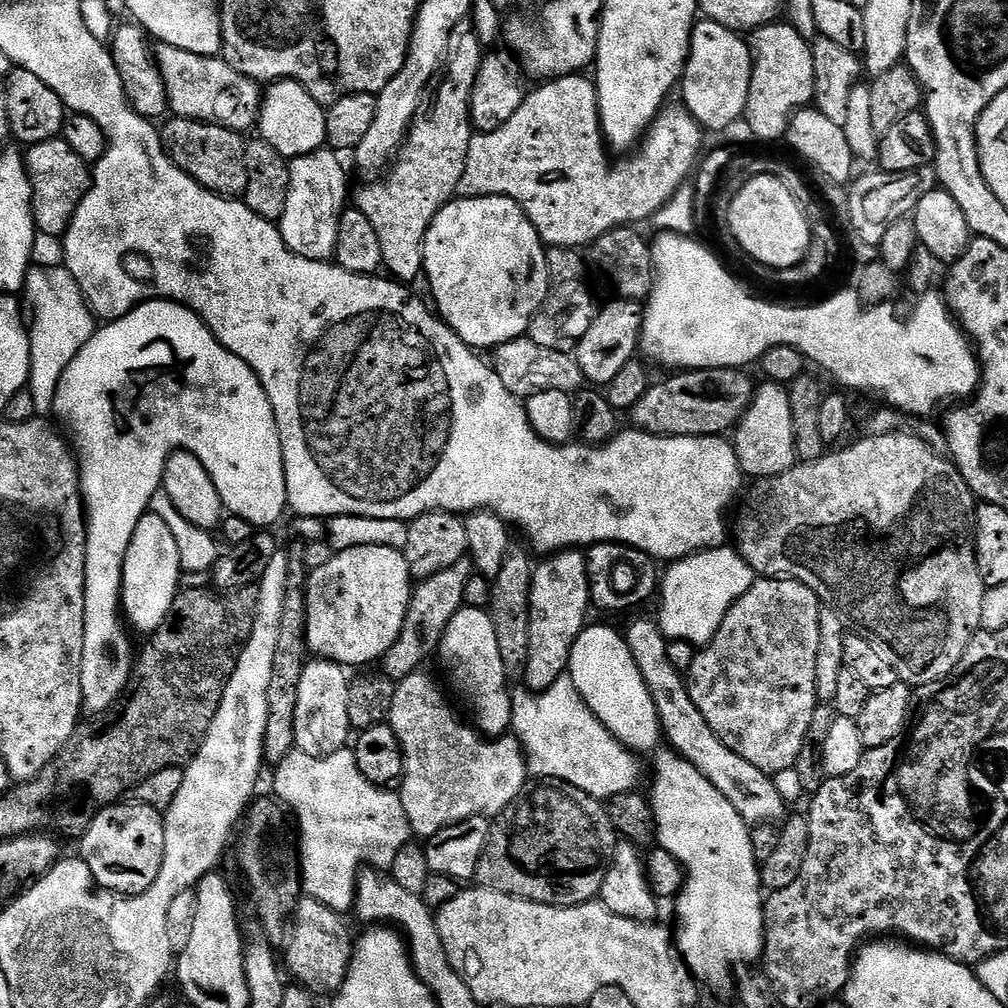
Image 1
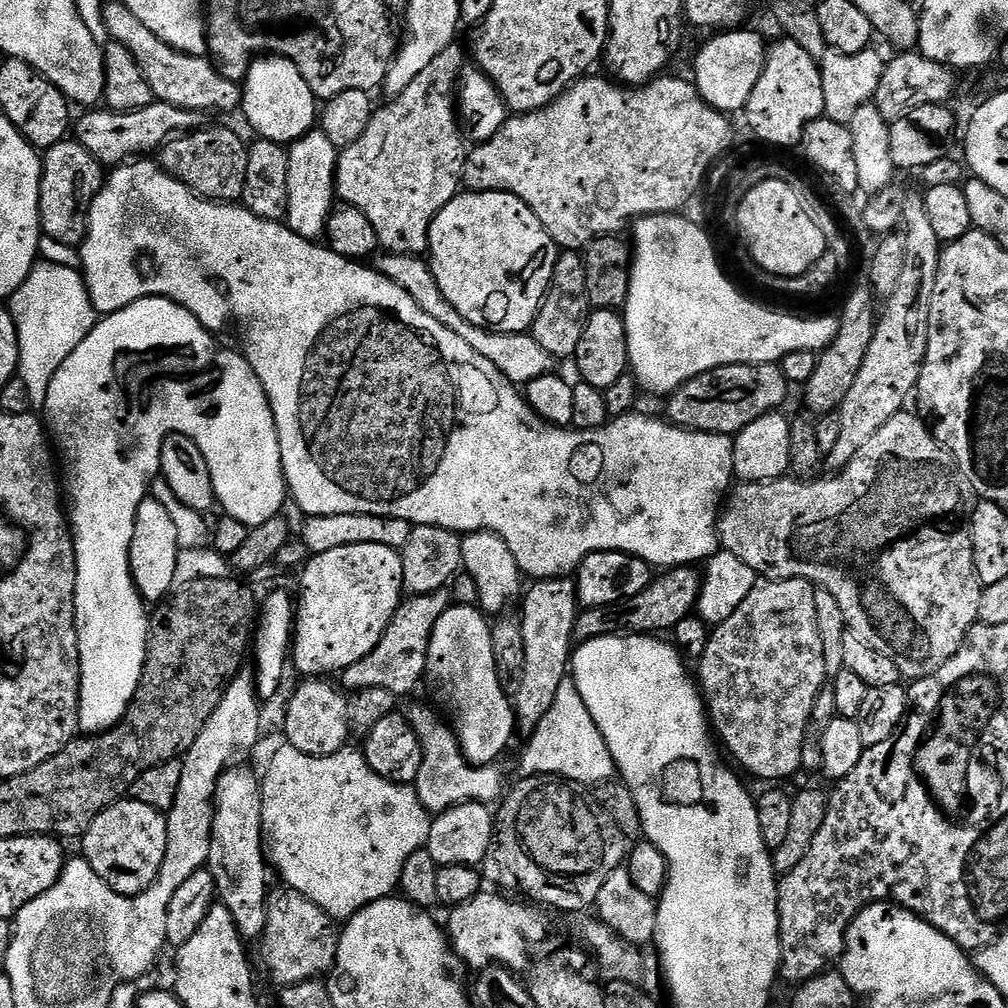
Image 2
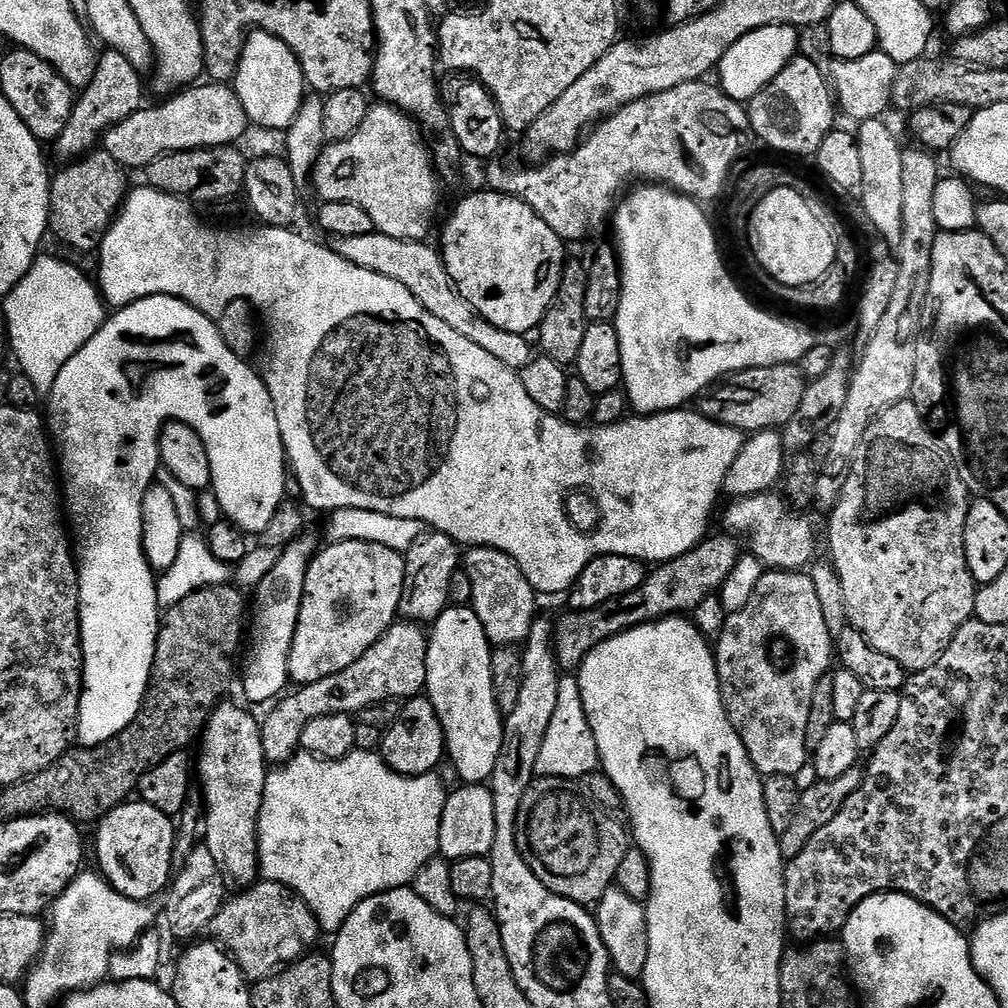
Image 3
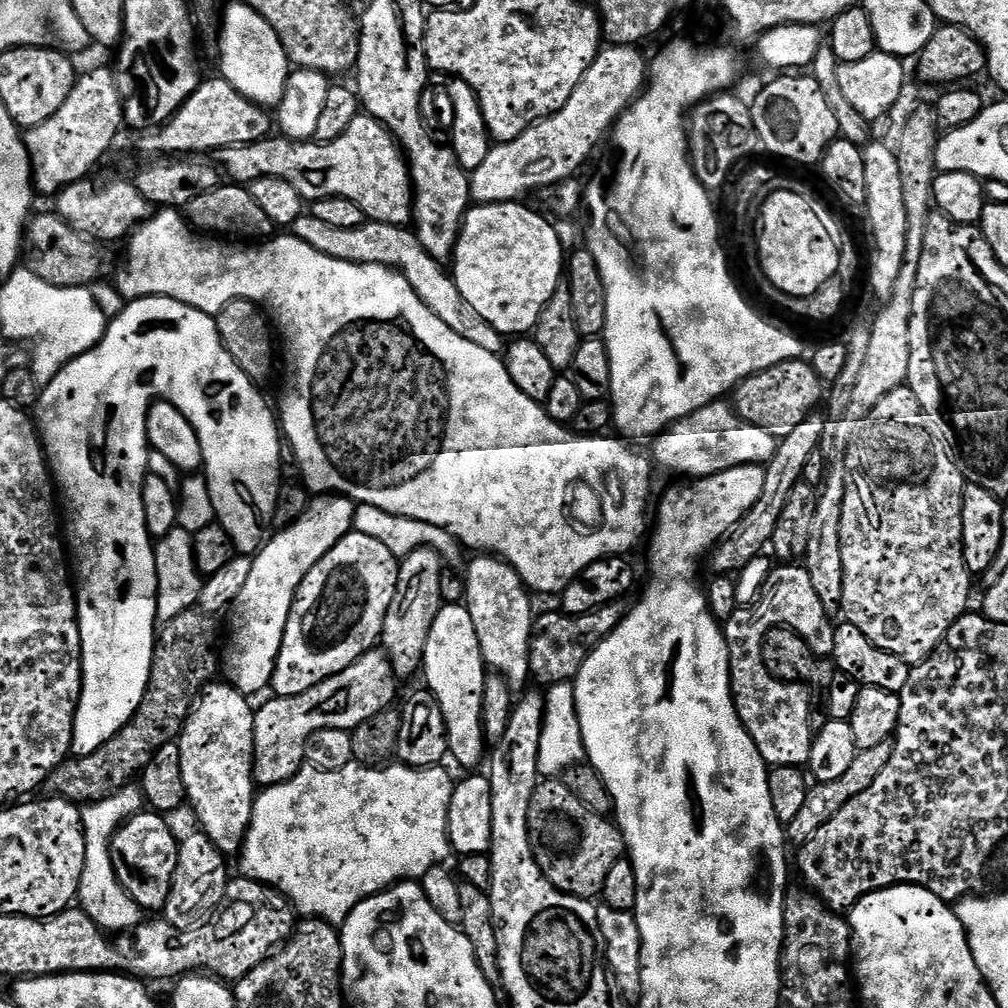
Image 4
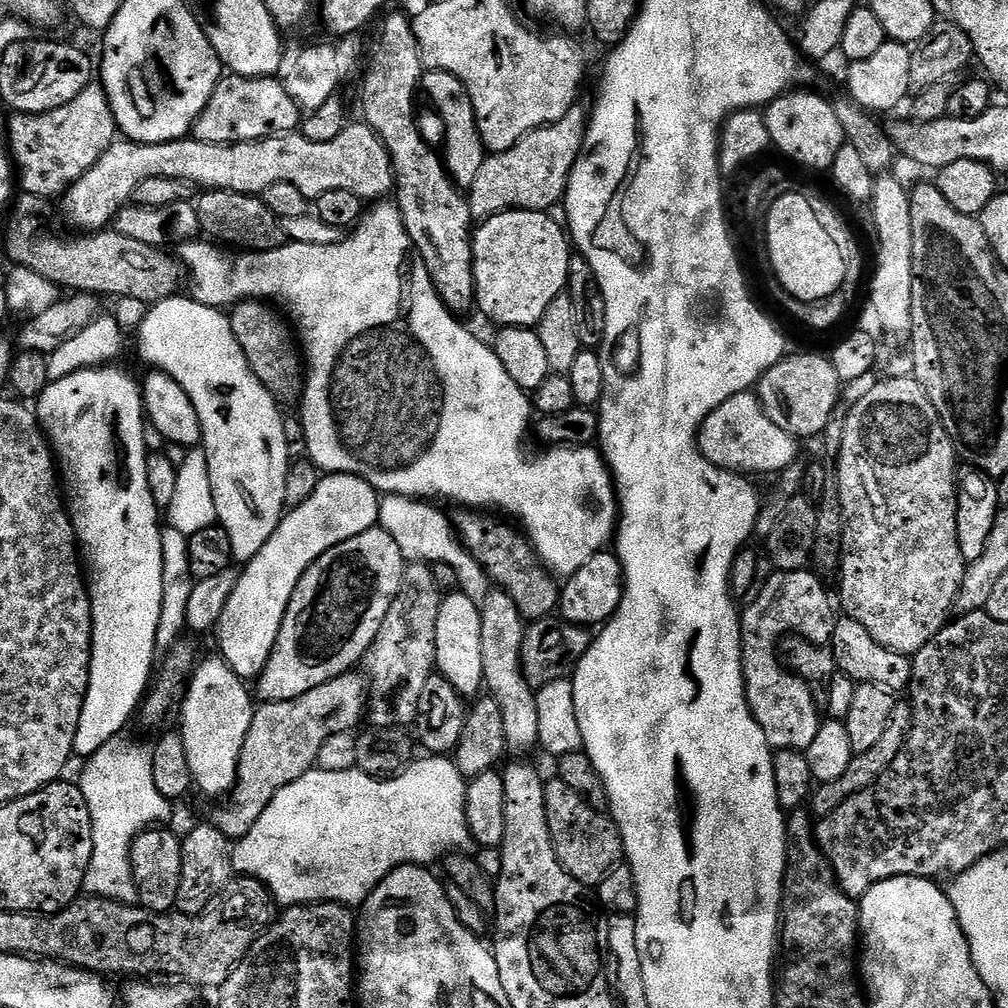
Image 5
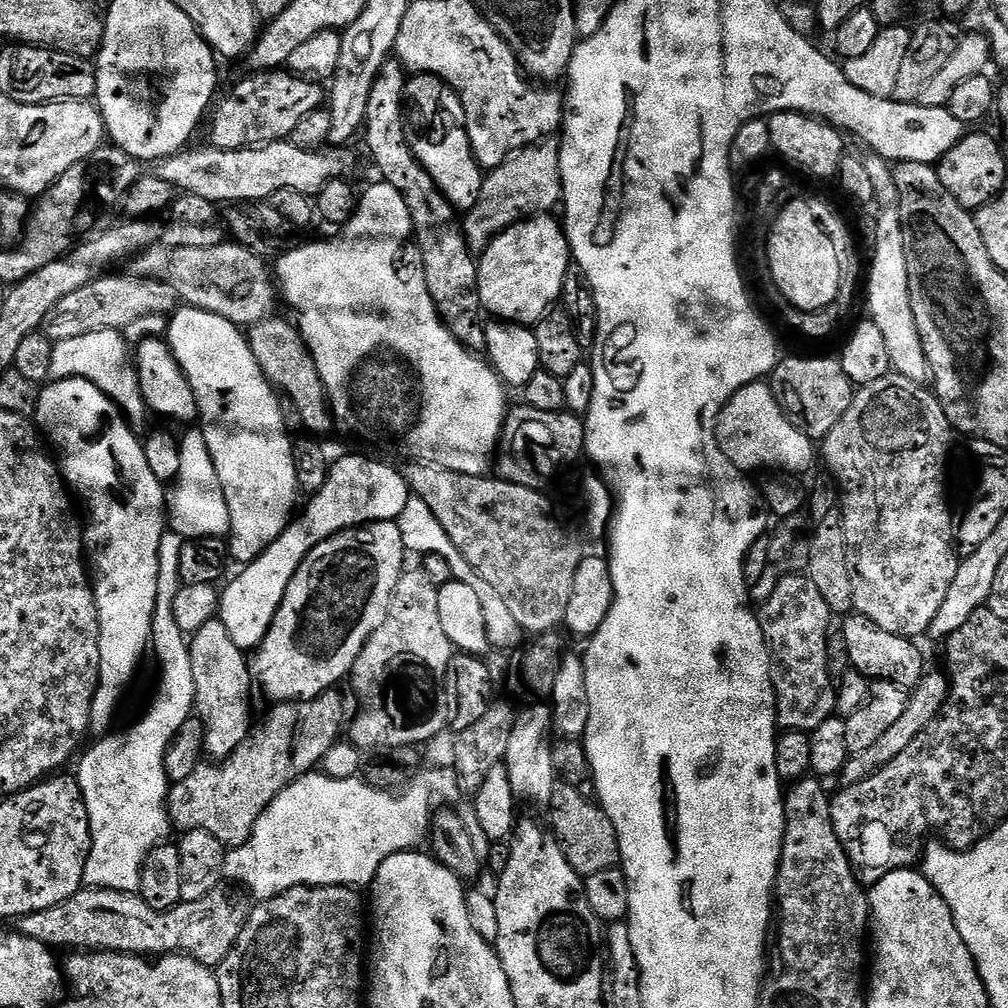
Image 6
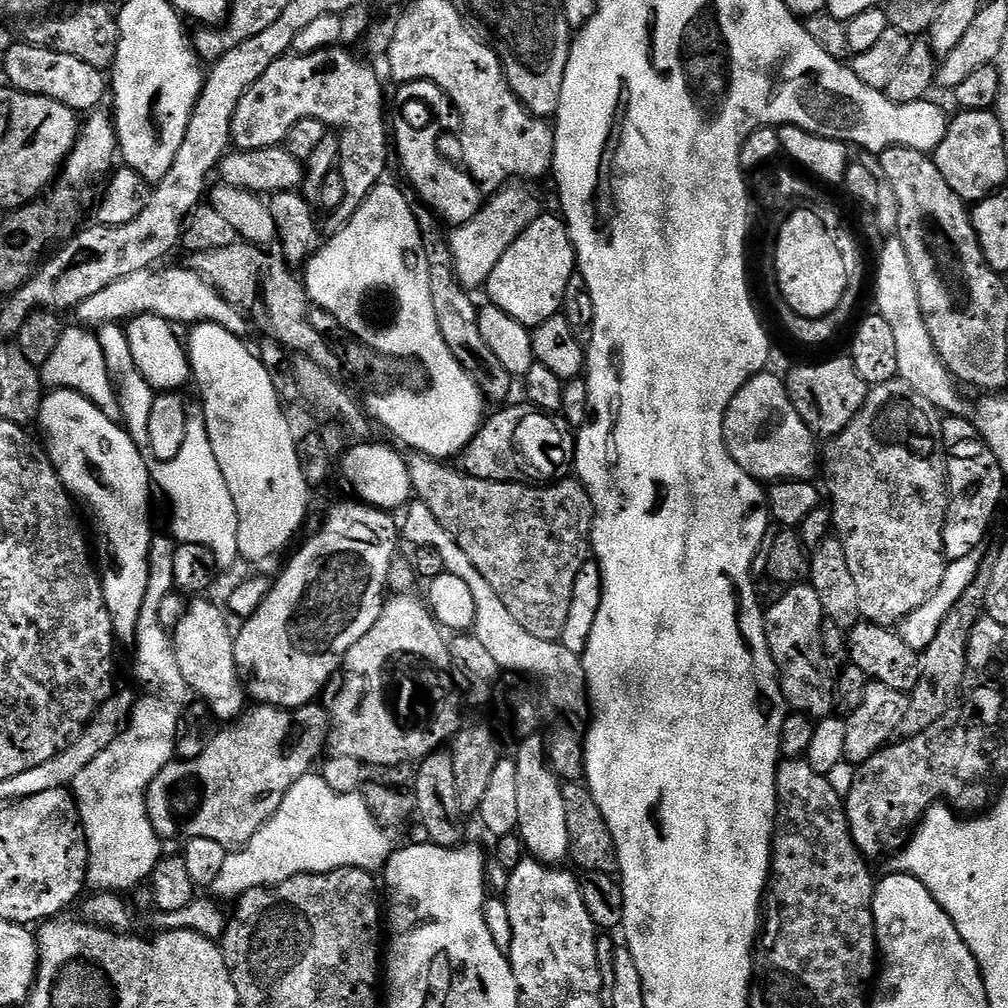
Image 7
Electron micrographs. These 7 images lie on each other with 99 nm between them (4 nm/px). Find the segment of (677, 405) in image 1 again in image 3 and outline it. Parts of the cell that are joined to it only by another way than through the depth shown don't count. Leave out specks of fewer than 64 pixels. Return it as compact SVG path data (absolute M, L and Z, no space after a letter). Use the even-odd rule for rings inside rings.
M775 364L769 368L747 368L734 372L715 387L706 389L698 397L698 410L706 418L753 434L783 429L798 414L806 387L803 372L796 364Z

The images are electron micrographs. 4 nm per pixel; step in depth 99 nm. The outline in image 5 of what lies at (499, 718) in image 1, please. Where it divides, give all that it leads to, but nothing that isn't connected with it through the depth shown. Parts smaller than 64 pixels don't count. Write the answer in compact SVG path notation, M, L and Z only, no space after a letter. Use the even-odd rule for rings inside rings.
M457 590L441 599L440 609L438 610L436 668L439 675L450 682L453 690L465 698L475 697L481 691L484 683L480 609L481 605L475 604L470 598Z

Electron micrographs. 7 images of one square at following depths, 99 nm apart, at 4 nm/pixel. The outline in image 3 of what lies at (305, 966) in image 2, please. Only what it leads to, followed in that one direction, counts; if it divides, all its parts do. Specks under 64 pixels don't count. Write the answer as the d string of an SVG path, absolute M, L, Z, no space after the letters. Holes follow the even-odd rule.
M261 879L252 885L235 893L237 896L227 901L220 909L219 914L212 919L210 932L219 941L225 952L235 960L249 981L264 980L267 976L283 969L289 964L301 960L309 955L316 944L316 939L322 936L319 922L314 918L308 903L302 897L292 893L289 888L281 884L275 884L273 880Z

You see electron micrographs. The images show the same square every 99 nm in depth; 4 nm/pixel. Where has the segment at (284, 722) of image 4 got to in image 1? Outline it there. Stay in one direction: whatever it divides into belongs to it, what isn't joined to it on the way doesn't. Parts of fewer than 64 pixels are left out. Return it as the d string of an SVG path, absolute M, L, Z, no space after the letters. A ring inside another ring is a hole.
M465 558L454 562L454 566L446 566L446 570L419 581L413 587L412 601L408 607L406 622L402 626L402 634L398 634L394 646L390 646L382 661L383 675L397 682L405 680L410 674L425 667L424 660L431 656L433 659L437 655L446 626L450 626L450 618L454 618L454 614L465 607L466 582L470 582L473 575L473 561Z

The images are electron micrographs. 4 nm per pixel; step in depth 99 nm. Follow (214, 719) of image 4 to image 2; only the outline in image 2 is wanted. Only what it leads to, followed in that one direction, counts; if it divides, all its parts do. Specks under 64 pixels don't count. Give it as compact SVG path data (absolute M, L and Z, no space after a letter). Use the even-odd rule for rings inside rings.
M232 766L225 771L224 775L221 776L220 782L216 787L216 803L214 805L214 811L212 813L212 841L210 842L210 854L208 855L208 862L206 865L207 871L211 872L213 878L216 879L216 895L219 903L226 906L226 910L230 910L232 915L232 921L236 923L236 929L241 934L241 937L245 941L251 942L251 940L259 941L264 935L264 927L266 926L266 918L268 917L268 893L270 891L270 883L268 884L268 868L270 872L270 864L266 859L266 840L262 835L262 829L264 823L262 822L262 794L260 793L262 784L248 768L236 768Z

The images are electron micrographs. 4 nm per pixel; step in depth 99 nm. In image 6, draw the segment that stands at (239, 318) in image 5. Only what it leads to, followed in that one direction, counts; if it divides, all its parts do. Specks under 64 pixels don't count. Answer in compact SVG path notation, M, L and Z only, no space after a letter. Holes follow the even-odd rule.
M271 316L253 325L247 333L249 351L255 356L257 367L263 371L265 381L283 395L294 398L302 415L303 429L318 438L335 429L335 417L327 403L324 382L314 362L311 349L305 343L299 329L292 323Z

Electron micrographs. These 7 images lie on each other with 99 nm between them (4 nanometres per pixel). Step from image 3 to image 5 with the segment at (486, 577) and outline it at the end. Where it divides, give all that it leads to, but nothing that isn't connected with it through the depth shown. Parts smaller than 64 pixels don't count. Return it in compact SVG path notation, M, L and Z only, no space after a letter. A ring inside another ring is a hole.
M492 590L486 596L480 609L482 618L482 674L483 687L487 695L498 702L502 710L502 722L506 726L507 751L528 752L539 745L538 738L538 702L536 692L526 682L520 669L520 651L526 621L520 615L518 606L505 592Z

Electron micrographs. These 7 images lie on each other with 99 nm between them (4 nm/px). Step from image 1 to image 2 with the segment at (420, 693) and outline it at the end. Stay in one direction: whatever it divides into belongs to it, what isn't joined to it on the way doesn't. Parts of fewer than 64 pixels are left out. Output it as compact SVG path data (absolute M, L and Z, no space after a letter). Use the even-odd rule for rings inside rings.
M416 708L410 712L412 728L422 746L422 770L418 770L414 787L424 809L430 814L439 814L459 804L491 805L492 800L499 801L505 791L499 767L471 764L460 749L455 732L443 719L436 717L437 709L432 708Z

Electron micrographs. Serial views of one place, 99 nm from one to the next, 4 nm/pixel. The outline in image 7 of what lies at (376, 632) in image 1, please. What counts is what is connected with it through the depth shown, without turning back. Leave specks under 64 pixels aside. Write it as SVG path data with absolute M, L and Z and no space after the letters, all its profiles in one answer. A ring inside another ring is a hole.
M351 502L352 504L336 504L328 512L328 517L324 520L320 532L316 532L296 553L292 556L292 561L284 568L284 573L275 581L271 581L267 594L264 596L263 602L258 606L258 610L254 610L252 616L247 617L243 621L244 624L235 633L234 639L234 658L236 659L236 669L240 671L240 678L243 687L246 689L247 695L252 696L253 701L260 704L271 704L274 708L301 708L304 704L311 704L327 689L328 681L332 679L340 670L340 663L344 660L344 655L350 650L350 646L354 646L354 642L358 642L358 638L362 638L370 631L370 626L374 626L374 622L378 622L378 618L382 614L386 603L386 595L389 591L388 587L388 571L392 565L392 561L397 559L396 552L396 536L398 540L398 524L391 520L389 513L383 508L372 508L368 504L359 502Z

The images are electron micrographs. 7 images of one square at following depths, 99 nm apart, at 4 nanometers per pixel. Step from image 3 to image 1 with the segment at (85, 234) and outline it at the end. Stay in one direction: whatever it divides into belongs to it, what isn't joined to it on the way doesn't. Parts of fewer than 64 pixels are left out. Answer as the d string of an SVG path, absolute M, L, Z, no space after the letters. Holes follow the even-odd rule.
M63 138L31 145L24 157L24 164L28 167L28 177L32 183L32 217L36 231L63 237L92 184L92 168L85 160L78 158L70 146L66 146Z

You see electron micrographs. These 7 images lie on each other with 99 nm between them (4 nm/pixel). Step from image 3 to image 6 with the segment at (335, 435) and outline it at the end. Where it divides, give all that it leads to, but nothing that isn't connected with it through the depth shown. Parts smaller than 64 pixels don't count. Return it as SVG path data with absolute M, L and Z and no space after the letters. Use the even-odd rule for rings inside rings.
M377 182L362 192L356 205L356 213L352 215L348 224L343 225L339 236L320 238L317 239L317 244L304 244L301 248L286 253L277 264L274 264L274 276L283 297L285 294L293 306L300 311L298 329L311 349L314 362L317 363L318 372L324 382L327 403L331 407L337 425L345 424L354 435L361 436L364 440L377 440L380 444L389 444L390 447L397 448L402 455L408 456L404 458L409 461L437 464L439 468L445 468L458 474L483 476L489 471L490 461L500 443L500 431L504 429L506 385L497 376L487 359L480 357L479 360L476 357L479 355L475 351L458 343L447 324L441 320L434 302L430 298L430 290L426 286L426 270L419 247L408 248L408 240L410 244L412 239L412 219L410 210L406 210L406 201L402 199L402 194L398 194L398 190L394 190L394 186ZM768 382L742 386L742 390L726 402L716 423L716 444L722 454L726 454L733 469L744 474L753 474L759 468L772 468L768 470L780 474L796 474L792 472L804 472L812 464L812 437L790 422Z

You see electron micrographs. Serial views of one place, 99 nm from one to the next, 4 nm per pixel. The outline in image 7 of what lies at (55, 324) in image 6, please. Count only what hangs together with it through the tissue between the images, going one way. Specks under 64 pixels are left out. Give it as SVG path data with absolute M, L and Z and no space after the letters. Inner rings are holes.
M155 267L138 270L138 274L126 274L118 282L110 282L106 290L86 298L74 310L79 323L84 326L101 324L120 324L134 316L160 316L173 325L215 326L230 330L232 336L247 337L248 320L241 309L235 308L225 296L206 278L202 278L191 267L168 268L165 272L156 273Z

